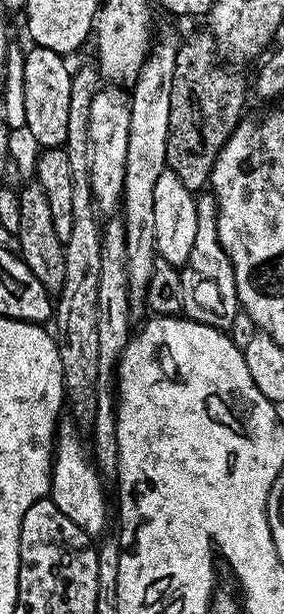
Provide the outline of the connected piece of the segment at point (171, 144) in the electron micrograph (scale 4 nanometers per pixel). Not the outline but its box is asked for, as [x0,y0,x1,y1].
[166,29,248,193]

